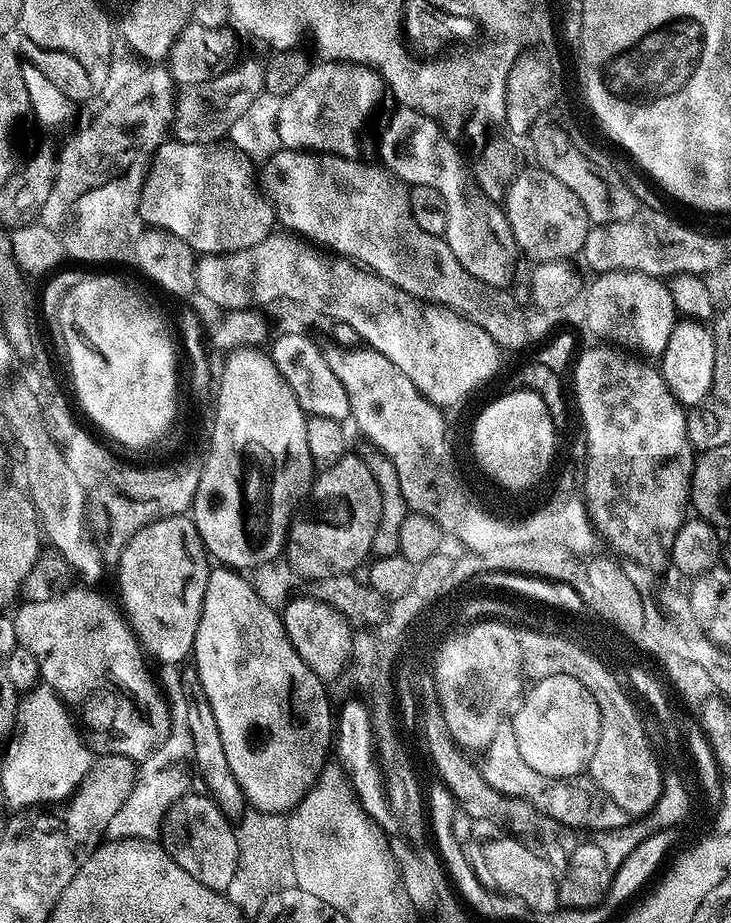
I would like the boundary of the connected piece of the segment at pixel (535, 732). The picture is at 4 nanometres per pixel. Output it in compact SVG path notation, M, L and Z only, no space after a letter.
M542 678L527 689L510 724L526 763L547 776L576 778L585 771L600 741L602 719L598 702L577 678Z

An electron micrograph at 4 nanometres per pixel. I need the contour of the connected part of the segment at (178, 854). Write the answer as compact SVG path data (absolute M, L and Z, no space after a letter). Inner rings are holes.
M196 790L181 796L164 818L162 843L170 858L174 858L190 878L202 882L202 886L210 886L210 890L227 893L238 866L239 850L233 821L218 810L211 796L199 796Z

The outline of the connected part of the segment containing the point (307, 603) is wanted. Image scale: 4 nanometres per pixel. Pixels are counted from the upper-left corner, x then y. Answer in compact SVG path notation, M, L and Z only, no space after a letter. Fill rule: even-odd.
M307 594L296 598L289 599L282 608L286 634L294 650L298 650L298 658L302 658L302 662L306 662L306 666L310 666L310 670L314 670L320 680L331 682L343 670L344 663L349 663L354 649L353 625L326 602L318 602Z

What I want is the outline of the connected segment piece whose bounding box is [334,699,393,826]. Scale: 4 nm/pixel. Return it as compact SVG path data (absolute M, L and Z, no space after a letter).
M348 700L341 708L339 705L338 715L334 720L334 756L348 776L352 790L360 799L360 805L366 810L368 817L375 824L390 826L393 822L388 813L386 776L382 768L380 772L382 764L378 759L376 737L373 735L372 713L369 705L361 700Z

